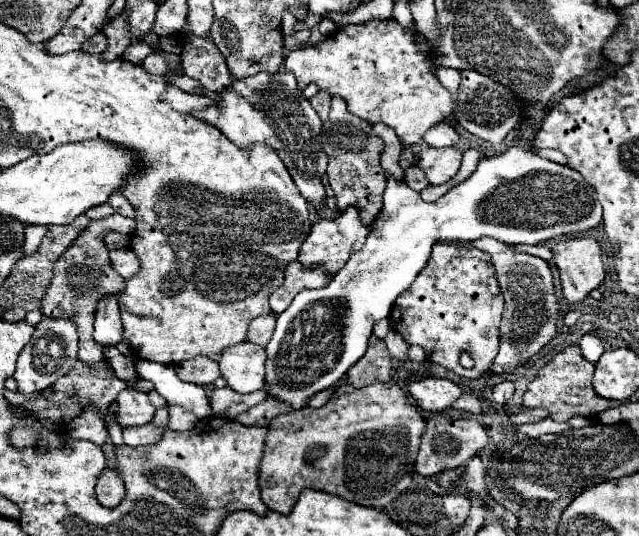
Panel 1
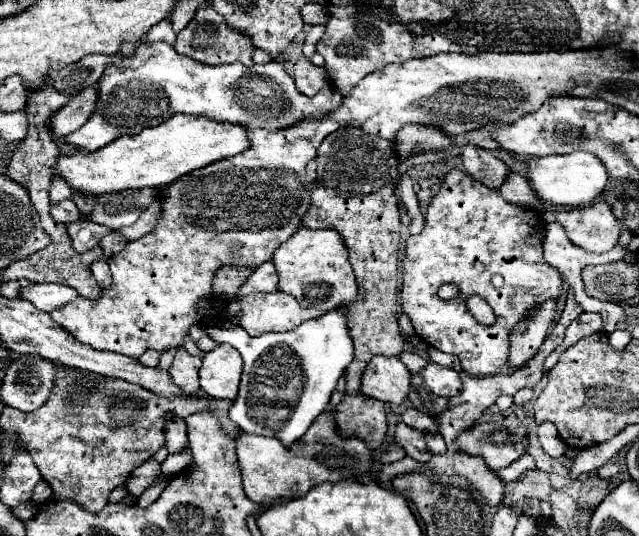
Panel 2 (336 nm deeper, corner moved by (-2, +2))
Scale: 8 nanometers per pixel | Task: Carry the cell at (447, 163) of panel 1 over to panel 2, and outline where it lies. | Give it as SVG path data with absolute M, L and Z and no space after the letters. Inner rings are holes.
M462 170L448 172L444 176L438 194L430 200L426 208L424 230L418 236L410 236L406 240L406 256L402 260L404 280L400 290L400 302L402 302L402 312L410 316L416 334L432 348L458 356L462 368L470 376L488 376L500 372L508 358L508 334L512 332L516 322L522 320L534 304L548 298L558 298L562 290L560 274L552 266L548 266L548 262L542 256L544 234L546 234L546 222L534 210L504 202L498 190L492 190L482 182L476 182ZM494 274L500 274L504 278L502 288L492 286L490 278ZM442 284L458 286L460 296L452 300L438 298L438 288ZM470 296L480 296L492 306L496 314L496 324L484 326L474 320L474 316L466 308L466 300Z

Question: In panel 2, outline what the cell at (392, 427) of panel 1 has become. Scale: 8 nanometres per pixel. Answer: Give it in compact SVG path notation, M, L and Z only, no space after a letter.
M322 412L308 432L292 446L284 446L278 438L264 438L252 434L240 434L236 438L236 454L242 470L244 492L252 502L272 506L278 500L292 500L304 496L312 486L320 482L378 482L378 468L372 448L356 438L346 436L334 420L334 412Z

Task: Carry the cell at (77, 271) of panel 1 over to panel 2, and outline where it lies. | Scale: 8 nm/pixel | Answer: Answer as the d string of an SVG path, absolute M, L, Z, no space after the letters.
M72 200L60 202L60 206L52 206L50 214L60 224L70 224L70 222L78 222L80 220L80 212L78 212L78 208L76 208L76 204Z

